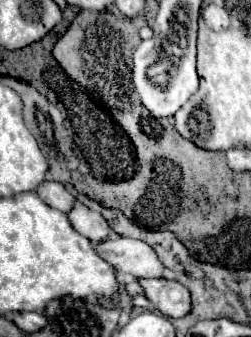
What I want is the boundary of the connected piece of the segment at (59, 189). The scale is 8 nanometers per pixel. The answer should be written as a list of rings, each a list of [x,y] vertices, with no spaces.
[[[45,181],[37,187],[37,195],[53,209],[59,209],[63,213],[71,211],[71,207],[75,205],[75,197],[61,185],[55,181]]]

